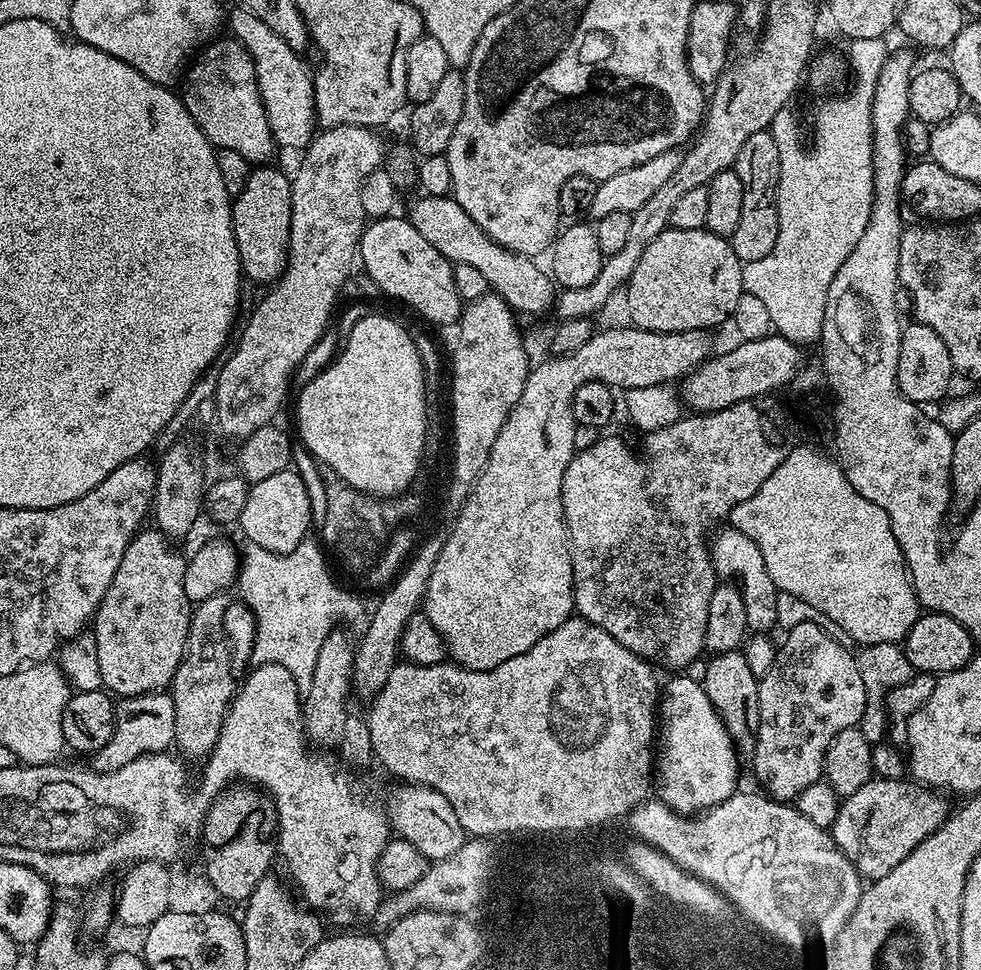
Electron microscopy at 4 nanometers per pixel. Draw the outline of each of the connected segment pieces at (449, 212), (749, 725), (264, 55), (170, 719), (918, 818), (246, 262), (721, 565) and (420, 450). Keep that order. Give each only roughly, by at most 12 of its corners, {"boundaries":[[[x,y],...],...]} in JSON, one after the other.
{"boundaries":[[[451,195],[406,219],[453,265],[475,266],[517,314],[553,311],[533,257],[491,240]],[[743,651],[711,657],[702,683],[741,757],[758,738],[760,682]],[[233,7],[231,35],[254,62],[277,145],[318,131],[304,56],[262,18]],[[167,691],[115,705],[110,742],[91,753],[97,772],[173,747]],[[873,778],[830,830],[865,881],[944,825],[939,791]],[[256,166],[232,200],[245,277],[288,265],[292,181]],[[740,529],[711,537],[717,577],[746,602],[749,629],[777,627],[778,589],[762,550]],[[364,316],[300,392],[315,459],[396,498],[422,468],[411,331]]]}

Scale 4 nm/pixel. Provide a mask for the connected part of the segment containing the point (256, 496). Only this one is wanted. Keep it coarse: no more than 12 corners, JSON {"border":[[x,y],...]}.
{"border":[[289,467],[249,487],[247,543],[290,554],[309,535],[312,496]]}

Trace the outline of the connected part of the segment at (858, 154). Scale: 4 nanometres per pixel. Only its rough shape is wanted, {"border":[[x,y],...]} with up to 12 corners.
{"border":[[847,45],[852,89],[791,107],[778,242],[742,267],[773,329],[815,345],[872,213],[872,103],[890,49]]}

